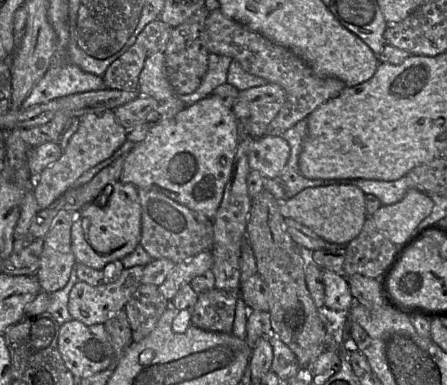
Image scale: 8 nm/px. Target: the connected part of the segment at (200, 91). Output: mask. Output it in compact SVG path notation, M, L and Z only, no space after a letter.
M210 54L208 70L199 88L192 94L178 95L178 98L186 106L191 106L213 94L213 91L218 86L227 83L228 70L232 60L232 58L227 56Z

